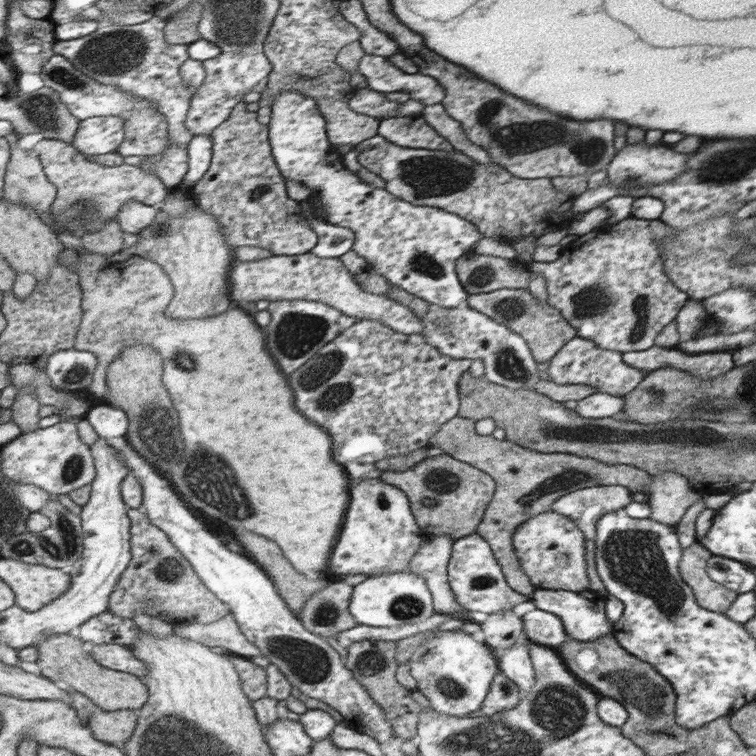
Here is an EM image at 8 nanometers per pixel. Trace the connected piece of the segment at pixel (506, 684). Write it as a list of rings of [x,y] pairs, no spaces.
[[[500,671],[493,681],[489,694],[484,698],[482,716],[488,718],[498,712],[512,710],[521,697],[519,686],[516,686],[513,680]]]

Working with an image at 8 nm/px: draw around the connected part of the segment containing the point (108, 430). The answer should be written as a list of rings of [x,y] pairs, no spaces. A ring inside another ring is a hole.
[[[112,404],[98,405],[86,416],[101,438],[128,437],[131,418],[125,409]]]

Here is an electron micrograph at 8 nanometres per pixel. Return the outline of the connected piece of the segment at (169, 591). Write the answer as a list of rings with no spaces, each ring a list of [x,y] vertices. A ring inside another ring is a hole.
[[[133,508],[130,511],[133,519],[133,553],[134,558],[128,570],[122,576],[117,592],[111,600],[111,611],[123,618],[134,619],[136,614],[147,614],[146,603],[153,601],[166,613],[172,613],[186,622],[198,619],[214,618],[214,612],[222,612],[222,600],[196,574],[196,568],[188,566],[183,552],[174,544],[170,534],[152,522],[150,514],[145,510]],[[168,560],[178,560],[176,564],[184,566],[180,574],[172,574],[168,578]],[[164,566],[164,572],[162,572]]]

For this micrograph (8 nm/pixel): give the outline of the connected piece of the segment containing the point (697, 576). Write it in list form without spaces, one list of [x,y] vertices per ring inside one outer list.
[[[700,542],[688,546],[681,556],[681,576],[688,582],[692,592],[696,594],[698,605],[710,612],[725,614],[739,594],[725,588],[725,585],[717,584],[712,579],[708,572],[708,564],[713,555]]]

